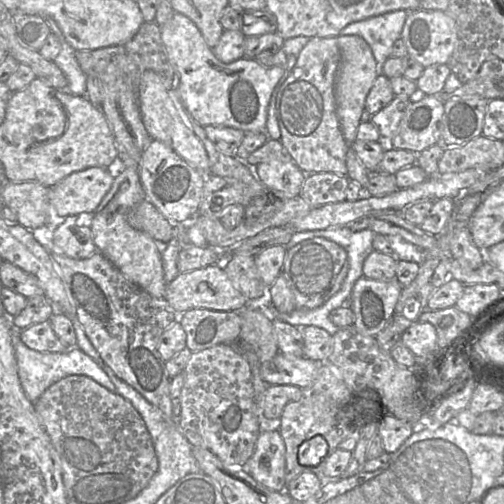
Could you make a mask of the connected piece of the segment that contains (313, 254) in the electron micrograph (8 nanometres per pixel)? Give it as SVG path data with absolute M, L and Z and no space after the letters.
M312 238L286 248L279 275L285 278L293 294L295 309L314 309L323 305L340 290L347 272L348 257L343 247L324 238Z

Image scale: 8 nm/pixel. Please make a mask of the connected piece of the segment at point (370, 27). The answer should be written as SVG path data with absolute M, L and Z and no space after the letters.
M392 11L345 26L339 36L360 36L370 46L373 56L381 65L391 57L392 46L401 37L408 11Z

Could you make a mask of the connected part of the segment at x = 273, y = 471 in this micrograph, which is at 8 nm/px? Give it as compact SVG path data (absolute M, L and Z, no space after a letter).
M262 431L245 470L265 488L284 492L285 466L285 444L279 431Z

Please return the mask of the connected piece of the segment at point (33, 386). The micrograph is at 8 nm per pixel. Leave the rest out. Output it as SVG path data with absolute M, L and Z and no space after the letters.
M12 324L13 346L18 369L19 380L27 398L35 403L39 397L55 382L70 375L85 375L115 392L115 386L108 374L86 353L80 349L73 349L68 352L47 353L39 352L27 347L20 339L22 329Z

